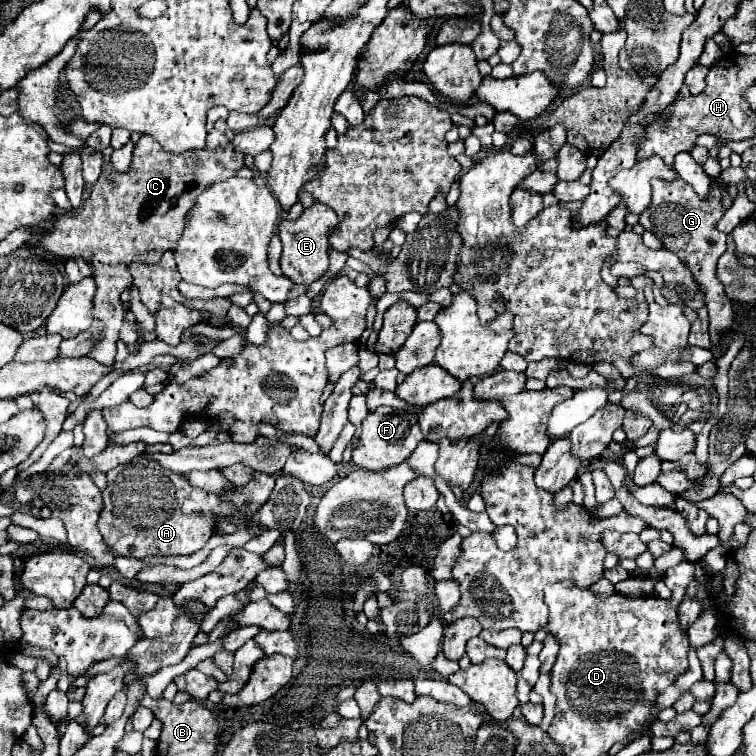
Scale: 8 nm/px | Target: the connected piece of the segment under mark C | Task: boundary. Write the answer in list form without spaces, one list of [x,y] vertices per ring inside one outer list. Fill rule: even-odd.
[[[142,135],[140,141],[134,147],[132,153],[132,165],[126,173],[118,173],[112,165],[112,161],[104,163],[104,171],[100,179],[94,183],[88,199],[80,207],[80,213],[70,211],[62,215],[54,215],[54,223],[50,229],[40,231],[40,245],[50,251],[52,255],[58,257],[80,257],[92,265],[94,269],[94,279],[96,279],[96,295],[94,295],[94,317],[104,321],[104,339],[90,351],[88,357],[112,365],[114,355],[116,355],[116,341],[118,341],[118,331],[124,323],[126,307],[120,301],[120,293],[132,285],[132,275],[128,265],[138,261],[140,255],[148,251],[158,251],[164,253],[168,249],[176,249],[176,241],[180,239],[180,233],[184,231],[184,215],[192,207],[192,201],[196,201],[196,193],[202,193],[208,185],[216,181],[224,181],[236,171],[244,167],[244,153],[236,151],[230,143],[224,147],[216,149],[200,149],[200,151],[184,151],[184,153],[168,153],[160,147],[158,141],[154,141],[148,135]]]

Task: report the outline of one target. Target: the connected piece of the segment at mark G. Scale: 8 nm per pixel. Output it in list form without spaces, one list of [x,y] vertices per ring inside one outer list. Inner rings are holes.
[[[676,177],[672,181],[652,181],[652,201],[644,213],[640,213],[640,225],[646,231],[652,231],[664,249],[678,255],[684,265],[688,265],[692,277],[700,285],[700,291],[704,295],[704,303],[708,307],[708,319],[710,319],[710,337],[712,343],[718,345],[720,337],[728,331],[732,331],[732,319],[734,309],[732,301],[724,293],[724,285],[716,279],[716,261],[726,251],[726,235],[716,229],[716,223],[724,215],[722,205],[722,187],[718,185],[718,179],[710,179],[710,191],[706,199],[700,199],[700,195],[692,189],[690,183]]]

